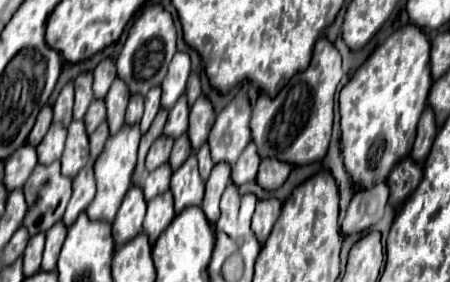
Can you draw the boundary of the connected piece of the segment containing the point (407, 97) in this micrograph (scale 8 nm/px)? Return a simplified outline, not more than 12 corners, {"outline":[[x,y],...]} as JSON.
{"outline":[[395,30],[339,92],[345,170],[387,178],[431,88],[429,38]]}

